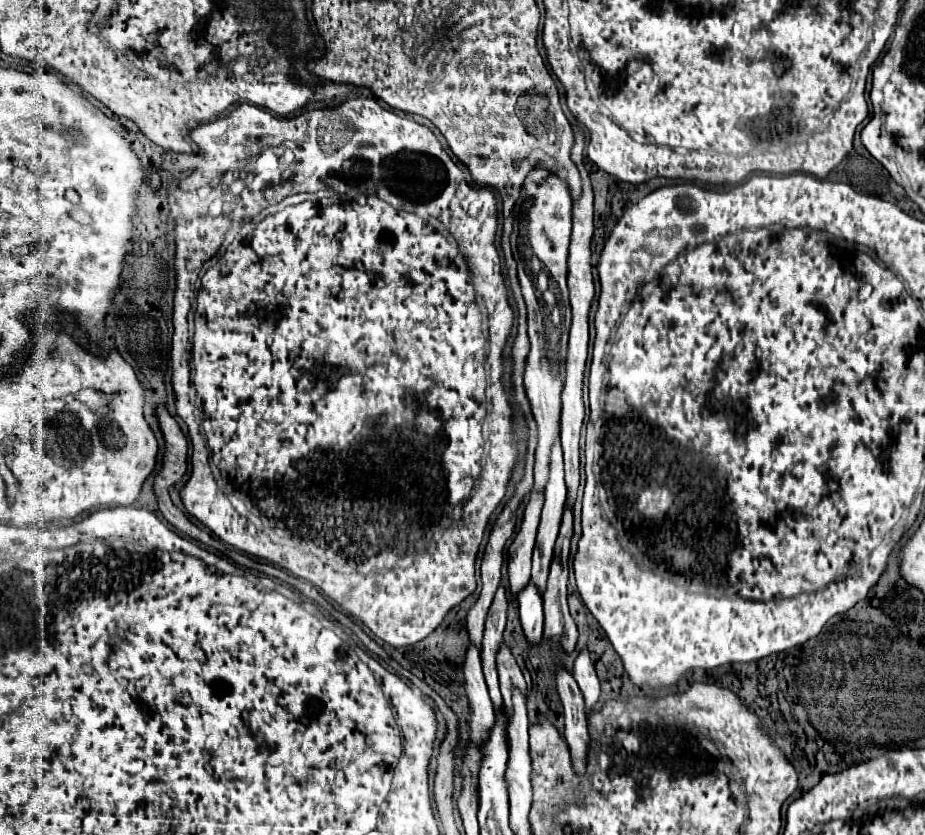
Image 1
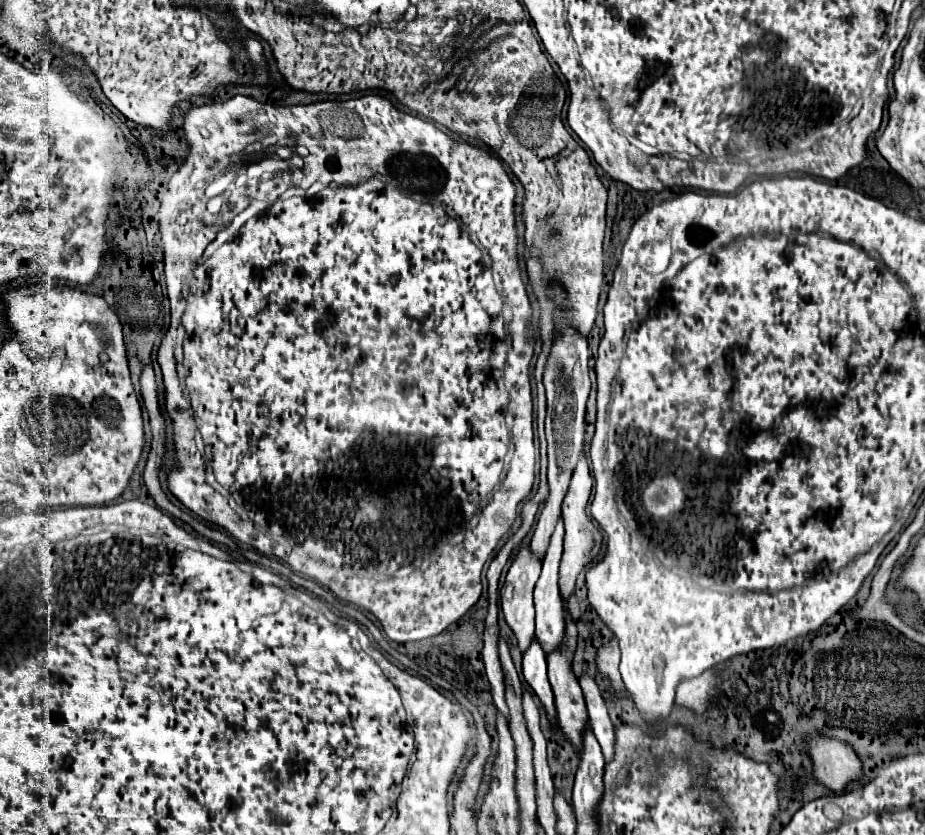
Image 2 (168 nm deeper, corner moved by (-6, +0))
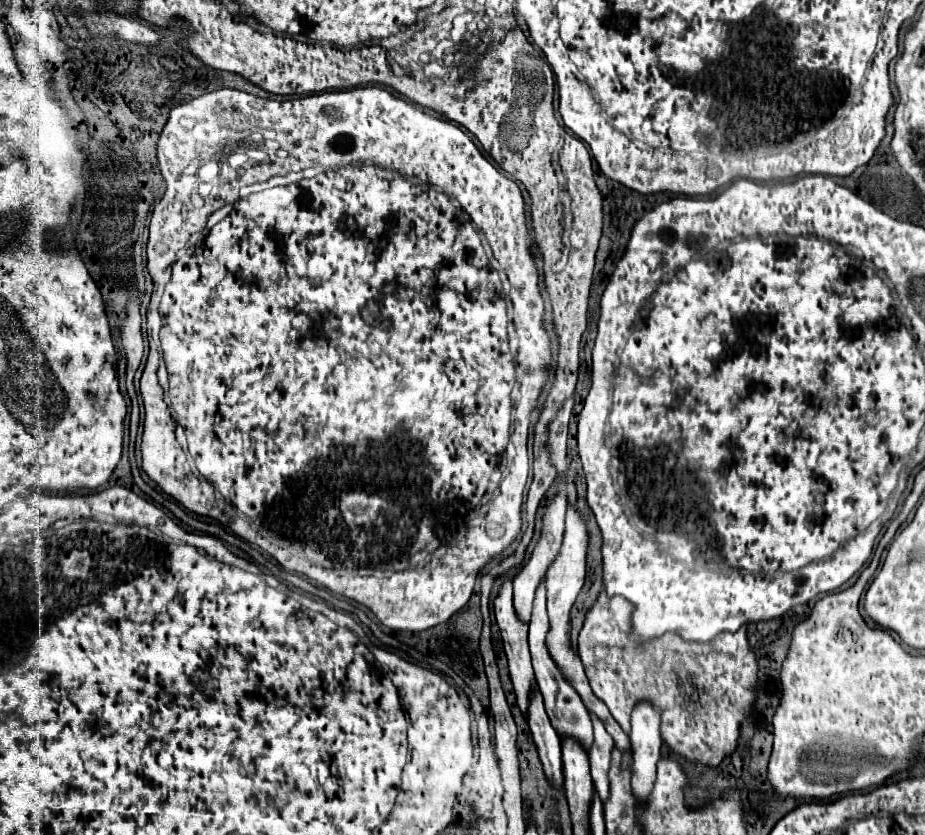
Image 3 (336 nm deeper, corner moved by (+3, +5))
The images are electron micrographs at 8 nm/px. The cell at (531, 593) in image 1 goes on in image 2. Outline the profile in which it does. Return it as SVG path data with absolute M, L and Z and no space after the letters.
M538 637L532 639L530 647L524 653L524 665L522 665L522 673L524 679L528 681L528 685L532 687L534 695L544 703L548 719L554 721L556 717L556 707L554 707L554 695L552 695L552 687L548 681L548 671L546 671L546 655L544 649L538 641Z

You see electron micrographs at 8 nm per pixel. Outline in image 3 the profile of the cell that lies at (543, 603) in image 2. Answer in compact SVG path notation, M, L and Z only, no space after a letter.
M541 584L539 592L537 592L537 598L535 598L535 604L533 604L531 624L529 624L529 648L531 648L531 658L533 658L533 670L535 670L537 686L539 686L539 692L543 696L543 704L545 704L547 716L549 716L553 728L557 730L557 734L575 738L583 746L583 750L587 752L591 748L591 744L593 744L591 714L585 708L585 704L579 698L579 694L575 692L575 688L571 688L571 684L567 684L567 680L563 680L559 668L555 668L555 662L547 654L545 636L547 636L547 608L545 608L545 588Z

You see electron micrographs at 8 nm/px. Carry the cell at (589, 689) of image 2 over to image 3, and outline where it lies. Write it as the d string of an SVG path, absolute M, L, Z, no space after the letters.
M595 720L595 740L593 740L593 746L589 748L589 762L591 762L593 784L595 784L595 790L601 798L601 802L605 802L609 798L607 772L609 772L609 766L611 766L611 750L613 750L611 736L603 728L603 724L599 724Z

